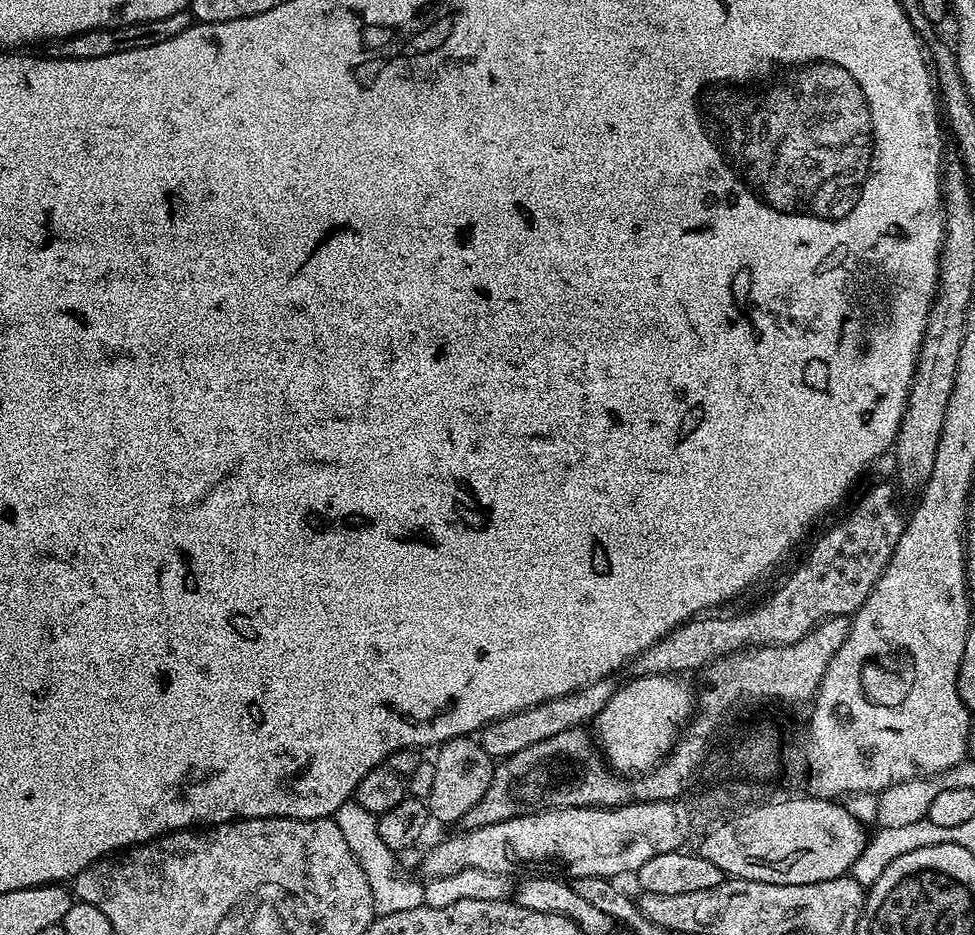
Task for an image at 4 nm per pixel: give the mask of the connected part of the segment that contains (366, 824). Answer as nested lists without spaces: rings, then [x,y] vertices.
[[[355,800],[348,801],[336,811],[334,817],[336,825],[342,832],[346,844],[351,852],[358,858],[359,865],[362,866],[370,882],[370,890],[374,897],[374,908],[376,914],[389,916],[392,913],[402,913],[404,910],[416,909],[425,903],[425,887],[423,883],[416,882],[410,878],[405,878],[400,874],[397,855],[388,848],[382,838],[378,835],[377,817]]]

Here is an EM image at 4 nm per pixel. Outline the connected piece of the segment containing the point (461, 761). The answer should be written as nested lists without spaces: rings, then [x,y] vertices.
[[[459,736],[448,740],[435,749],[436,756],[432,760],[434,766],[434,786],[427,798],[431,819],[440,824],[455,825],[478,802],[482,802],[482,794],[490,790],[490,778],[494,767],[494,759],[480,745],[479,739]]]

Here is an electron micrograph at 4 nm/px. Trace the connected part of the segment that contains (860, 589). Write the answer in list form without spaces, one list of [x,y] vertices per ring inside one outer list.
[[[876,484],[856,505],[853,506],[852,512],[848,512],[836,525],[833,526],[829,532],[824,532],[816,540],[816,545],[808,552],[808,557],[797,566],[792,572],[792,577],[773,594],[769,600],[761,602],[757,608],[752,608],[749,612],[740,612],[737,616],[728,616],[725,620],[704,620],[708,618],[697,618],[689,620],[686,624],[681,624],[679,628],[675,628],[674,631],[669,632],[667,636],[663,636],[653,648],[647,648],[644,652],[641,652],[634,661],[634,672],[638,676],[659,676],[661,674],[688,674],[691,668],[698,668],[702,664],[705,666],[711,665],[713,662],[725,657],[731,656],[733,652],[743,652],[753,646],[777,646],[777,645],[789,645],[801,640],[806,634],[810,634],[814,631],[823,620],[829,620],[835,616],[851,617],[862,606],[862,602],[866,602],[866,598],[874,590],[874,586],[880,580],[880,575],[886,570],[886,566],[890,562],[890,558],[894,554],[894,550],[898,546],[898,542],[902,538],[904,533],[904,526],[906,523],[905,513],[900,513],[900,508],[896,505],[896,492],[888,484]]]

